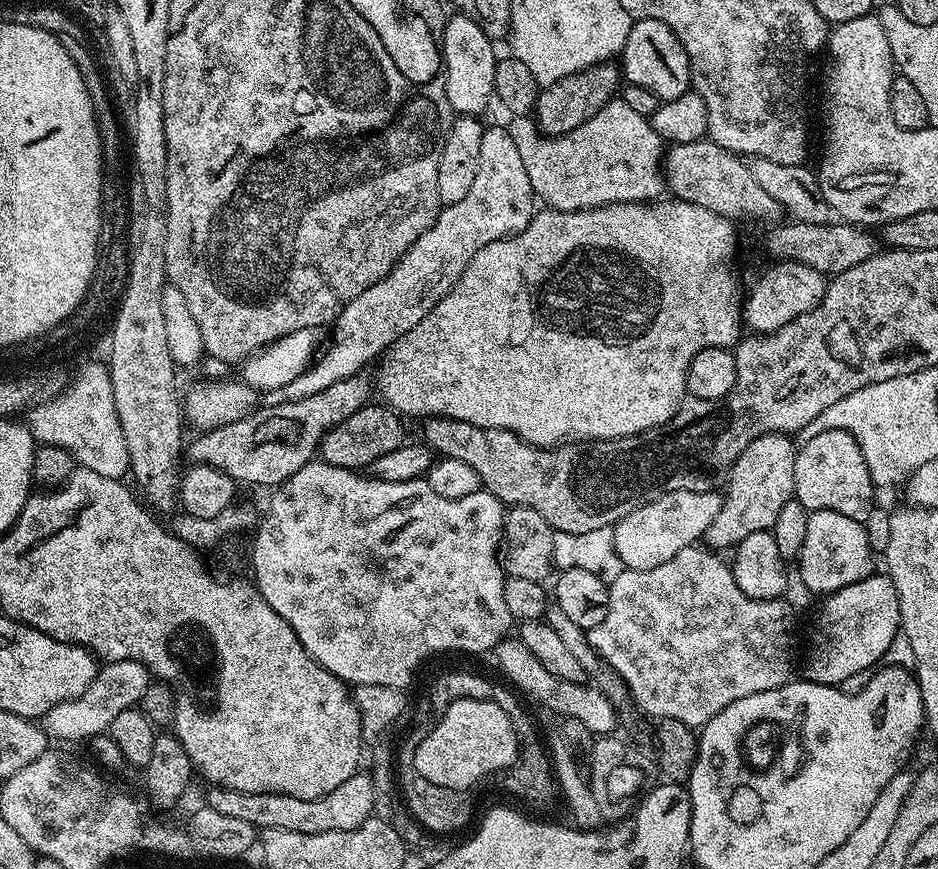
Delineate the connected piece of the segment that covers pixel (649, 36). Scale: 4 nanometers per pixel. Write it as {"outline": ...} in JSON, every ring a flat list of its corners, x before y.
{"outline":[[637,20,633,23,630,34,626,38,626,46,622,53,622,76,627,83,634,86,646,86,660,101,673,100,683,92,689,91,692,83,692,71,686,50,682,42,666,26,657,20]]}

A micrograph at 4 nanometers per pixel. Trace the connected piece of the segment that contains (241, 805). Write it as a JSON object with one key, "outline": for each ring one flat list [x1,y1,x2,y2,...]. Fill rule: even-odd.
{"outline":[[358,770,342,786,330,790,322,798,290,798,290,794,246,794,229,788,207,789,207,807,218,810,218,814,226,814,226,818,238,818,242,822,250,822,258,830,273,828,283,832,298,834,322,834,334,830,354,830,362,826,373,815,374,782,367,771]]}

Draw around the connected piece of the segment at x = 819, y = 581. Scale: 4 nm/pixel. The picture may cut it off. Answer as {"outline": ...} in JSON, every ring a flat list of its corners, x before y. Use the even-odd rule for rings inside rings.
{"outline":[[832,510,809,513,806,537,798,557,800,578,803,584,818,596,836,592,842,586,853,585,873,575,874,549,869,544,869,534,863,521,848,518]]}

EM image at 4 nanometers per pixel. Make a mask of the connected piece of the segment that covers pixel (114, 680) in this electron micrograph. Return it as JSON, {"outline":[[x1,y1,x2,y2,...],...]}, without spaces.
{"outline":[[110,660,97,671,94,682,78,698,58,702,42,718,42,727,53,741,87,740,103,736,108,731,110,722,122,714,122,710,139,705,142,694,146,694,150,683,148,667,133,660]]}

